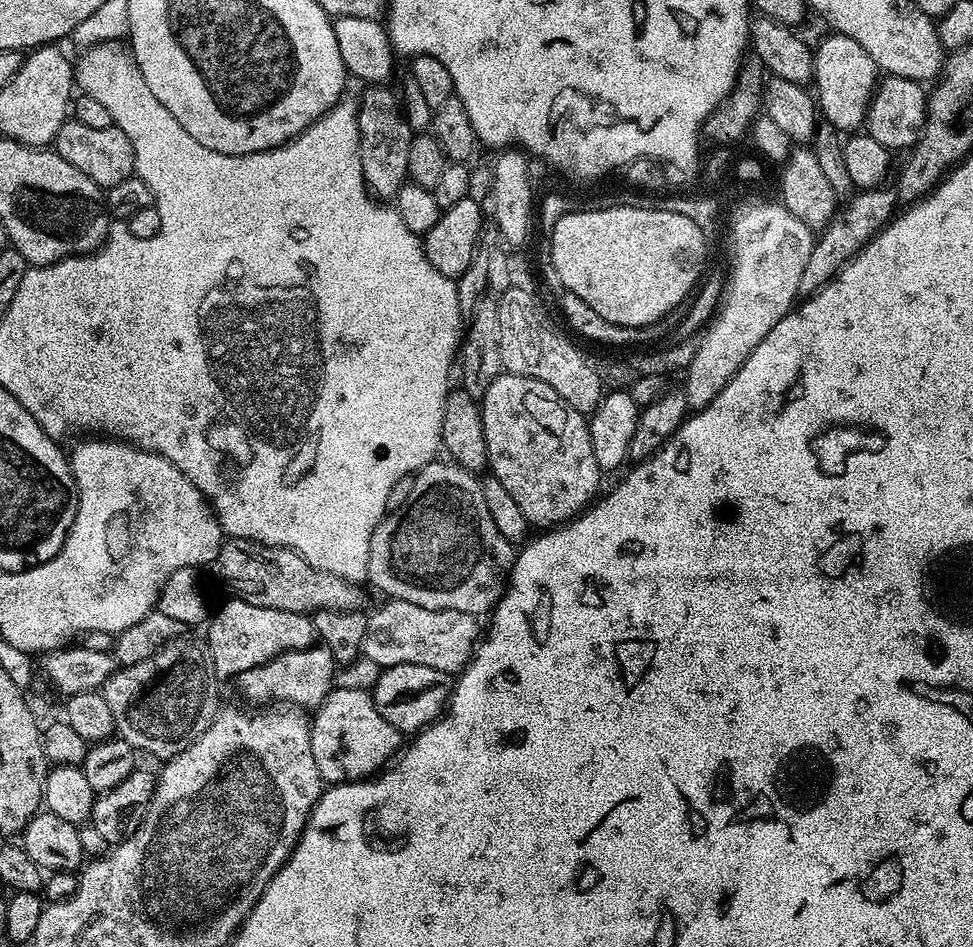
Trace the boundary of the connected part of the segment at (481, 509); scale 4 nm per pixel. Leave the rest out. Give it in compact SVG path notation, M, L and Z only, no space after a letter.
M437 458L425 468L415 473L416 481L406 497L406 502L398 510L388 512L380 525L374 530L370 538L370 554L368 555L368 580L380 592L385 592L385 597L401 600L402 602L414 602L414 606L426 606L426 610L458 610L474 617L479 617L480 612L491 613L495 608L500 596L508 582L508 573L512 570L514 559L514 544L506 539L494 524L494 518L490 516L489 507L486 506L486 499L483 498L481 481L465 468L459 468L457 464L449 462L444 458Z

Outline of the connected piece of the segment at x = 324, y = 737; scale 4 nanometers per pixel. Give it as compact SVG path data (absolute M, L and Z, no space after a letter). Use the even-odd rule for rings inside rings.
M358 686L333 687L320 707L315 709L308 733L318 774L328 786L375 777L402 748L400 731L390 726L390 722L386 722L382 714L378 714L378 710L372 705L371 695Z

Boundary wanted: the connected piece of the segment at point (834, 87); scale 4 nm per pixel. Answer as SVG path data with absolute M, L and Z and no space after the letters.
M828 34L828 37L826 37L820 45L815 45L814 59L816 62L816 71L814 73L814 85L816 84L816 88L814 87L814 99L818 105L819 115L823 117L827 123L834 125L836 127L836 131L839 133L855 133L857 129L859 129L856 127L858 127L859 124L861 127L861 125L865 123L868 114L868 103L872 100L872 94L875 92L878 83L878 69L876 67L876 63L874 62L874 58L870 58L870 54L866 54L866 50L862 50L862 46L858 46L858 42L854 42L854 38L846 38L845 36L841 36L839 34Z

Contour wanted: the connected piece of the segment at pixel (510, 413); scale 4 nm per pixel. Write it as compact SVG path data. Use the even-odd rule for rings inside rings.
M501 374L490 382L490 390L486 390L482 397L480 413L482 426L486 430L491 475L506 486L507 493L514 498L529 525L536 527L537 524L537 529L548 530L566 524L597 499L601 491L602 473L594 459L594 446L590 446L590 430L585 413L574 410L574 406L550 390L546 382L538 382L529 376Z

